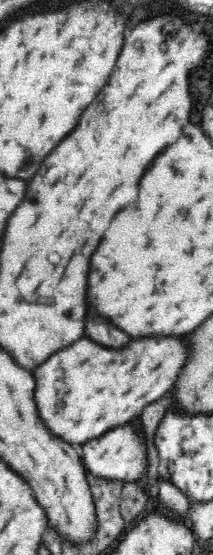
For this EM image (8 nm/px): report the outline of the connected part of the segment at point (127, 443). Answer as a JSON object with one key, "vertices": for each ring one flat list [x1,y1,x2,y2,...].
{"vertices":[[132,421,114,427,94,440,89,440,79,449,84,470,92,473,96,479,104,479,104,481,116,481,122,484,134,482,138,476,144,474,144,470,148,466,146,439,136,435]]}

